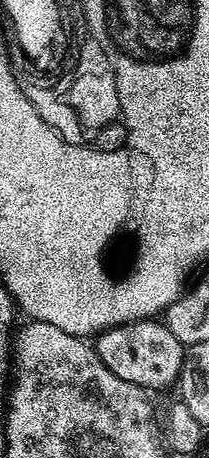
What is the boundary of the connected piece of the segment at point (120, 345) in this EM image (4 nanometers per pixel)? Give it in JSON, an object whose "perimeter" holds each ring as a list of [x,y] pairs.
{"perimeter":[[[156,318],[131,321],[107,329],[96,336],[95,346],[103,365],[107,365],[107,369],[111,369],[111,373],[115,373],[115,377],[123,377],[123,381],[131,381],[131,385],[144,387],[149,393],[161,391],[164,387],[171,386],[172,383],[174,386],[180,380],[181,366],[185,364],[187,350],[186,344],[181,343],[179,337],[175,337],[175,333],[171,333],[171,329],[167,329],[164,322],[158,321]]]}

